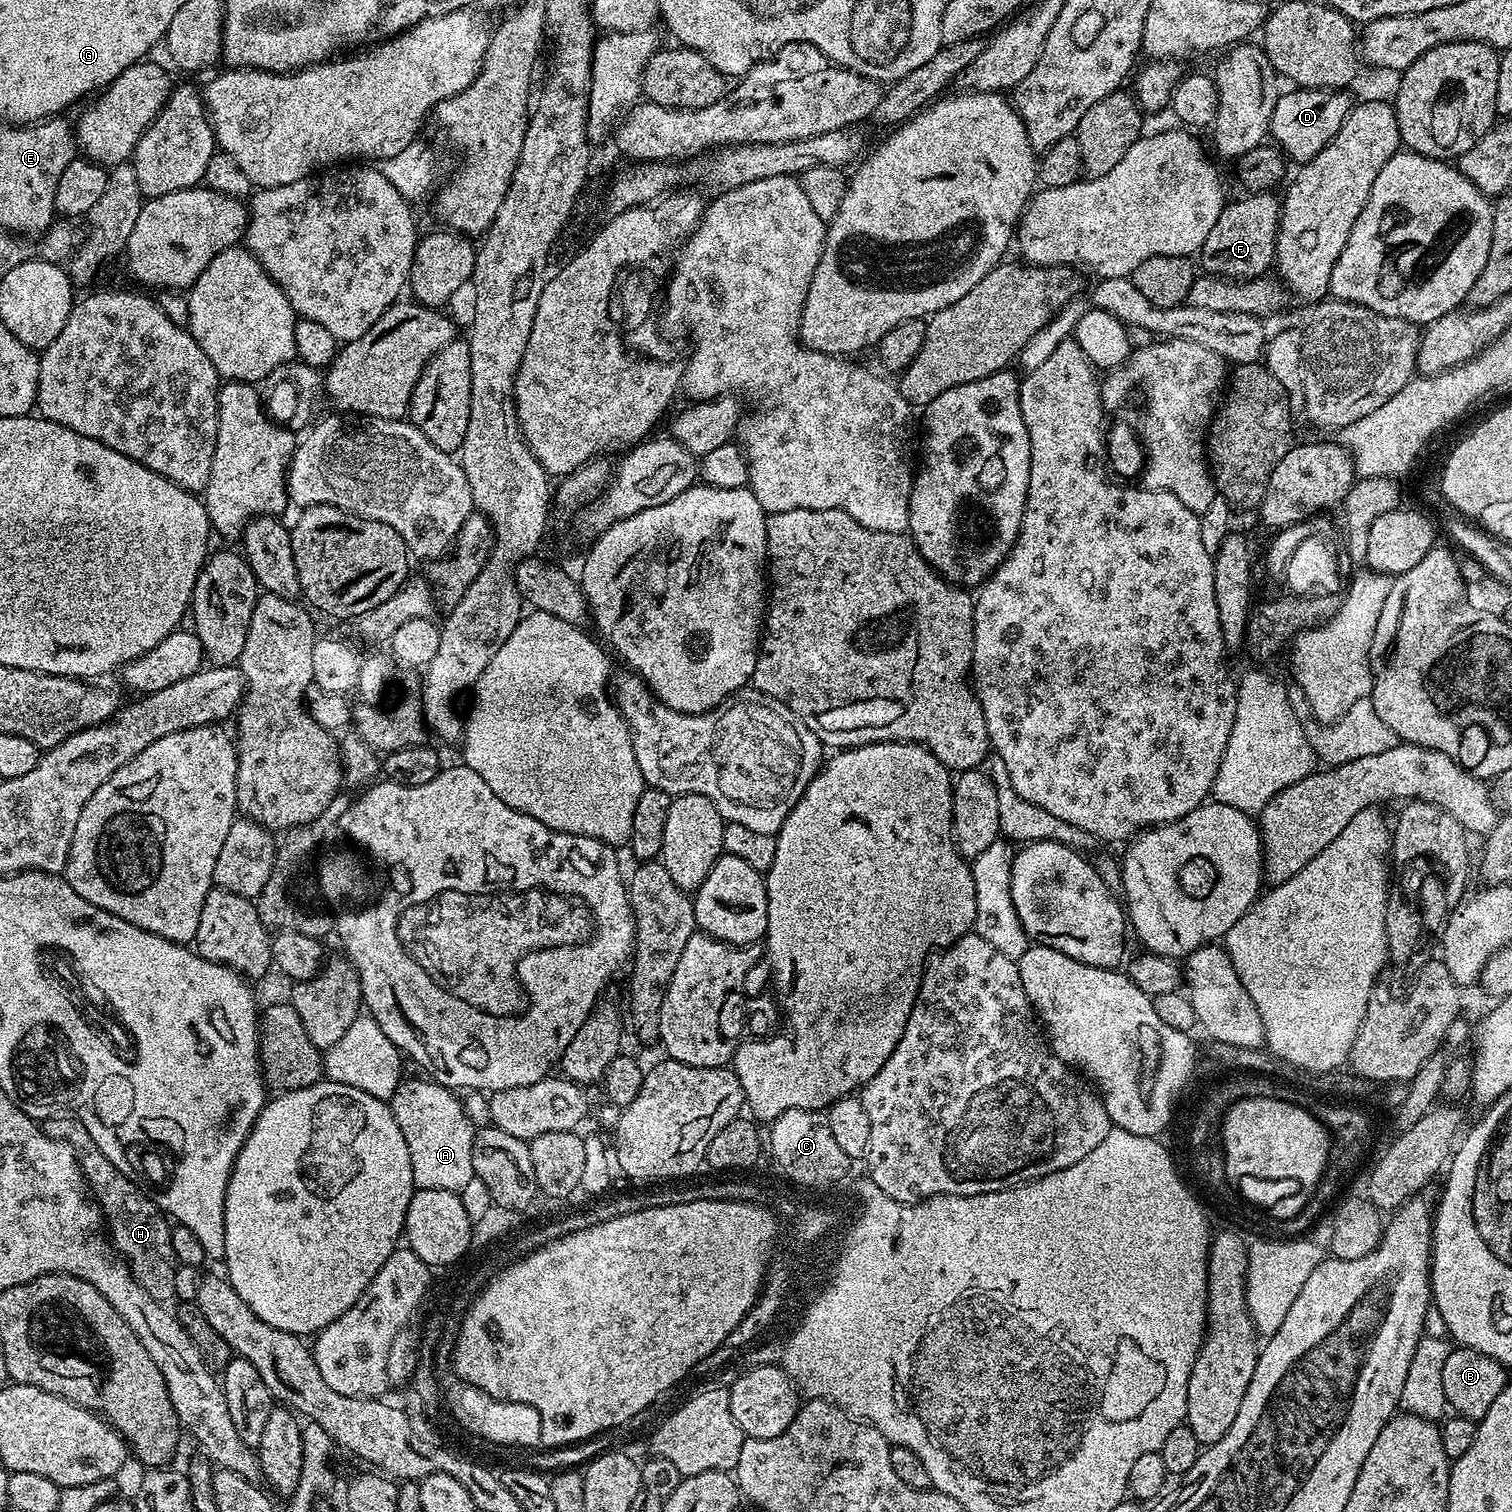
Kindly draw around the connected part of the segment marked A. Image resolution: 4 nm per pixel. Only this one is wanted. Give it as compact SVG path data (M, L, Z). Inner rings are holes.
M431 1078L420 1079L424 1080L401 1079L398 1090L394 1090L390 1101L392 1113L398 1122L398 1130L402 1130L402 1138L406 1138L406 1147L410 1150L410 1166L414 1170L414 1182L416 1183L416 1188L425 1188L426 1190L450 1190L458 1194L462 1190L462 1186L466 1186L466 1182L470 1182L474 1179L474 1138L476 1137L478 1128L477 1125L472 1125L472 1120L468 1117L468 1112L464 1109L463 1102L456 1097L459 1095L457 1095L453 1089L437 1084L436 1081Z

